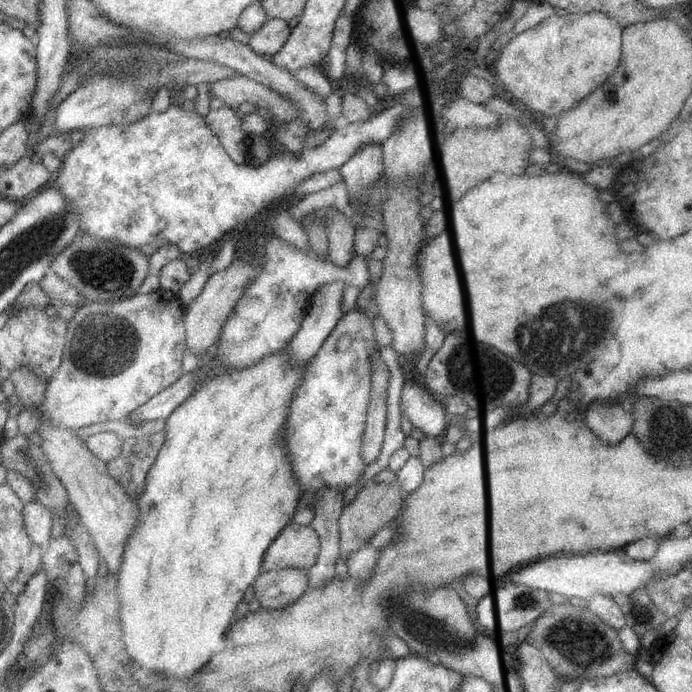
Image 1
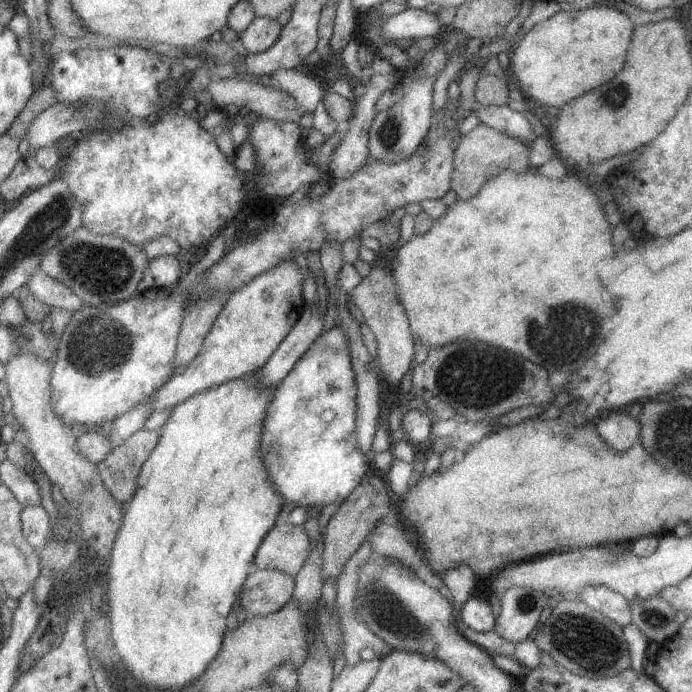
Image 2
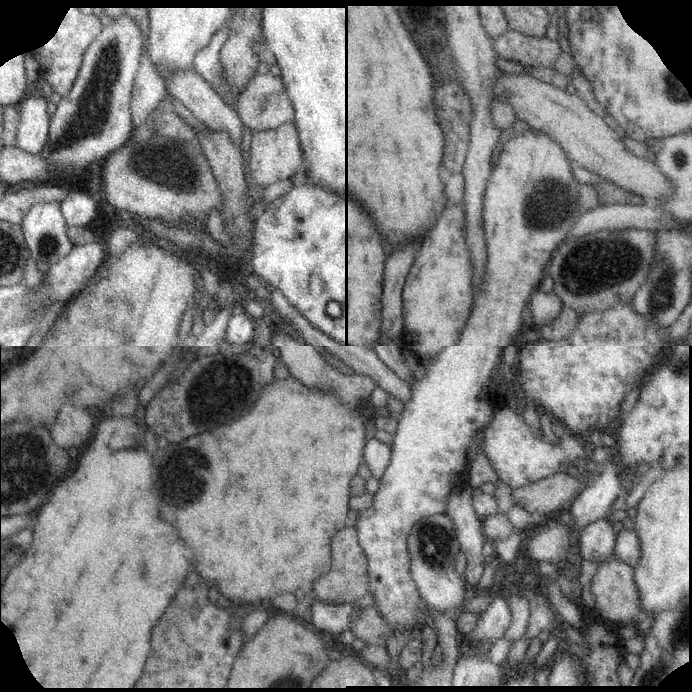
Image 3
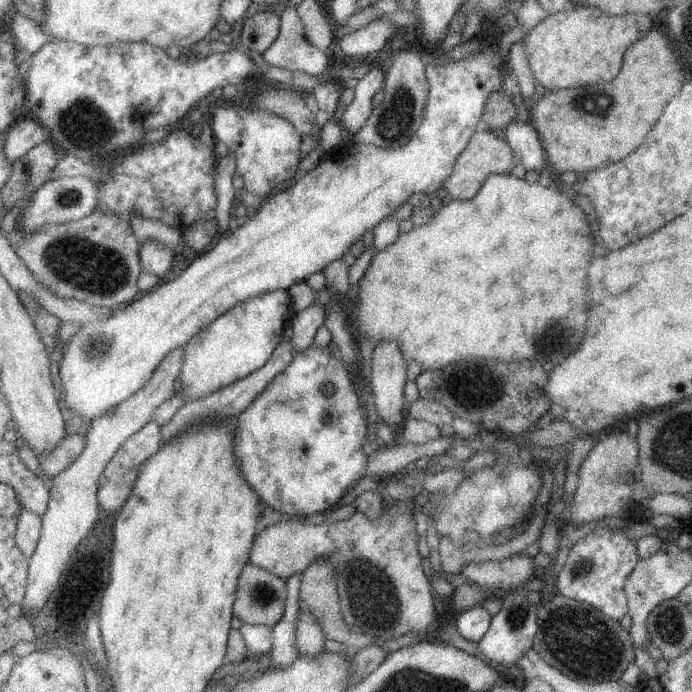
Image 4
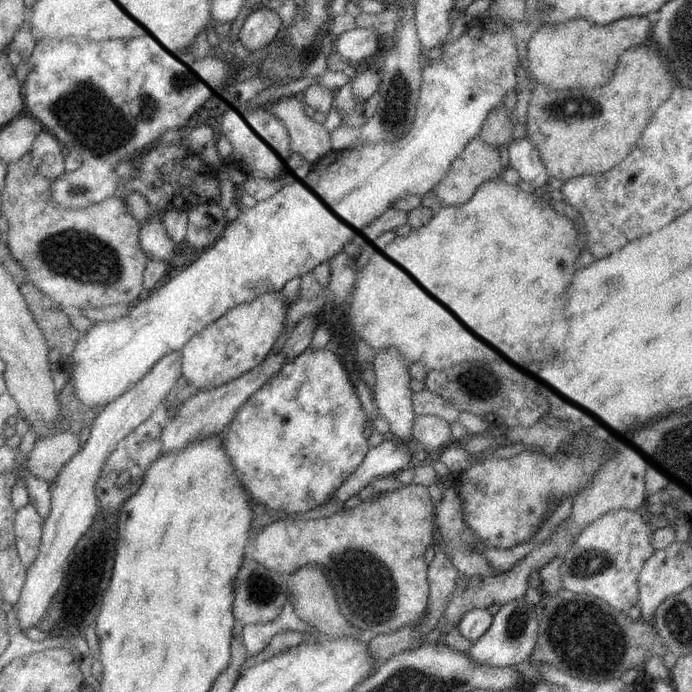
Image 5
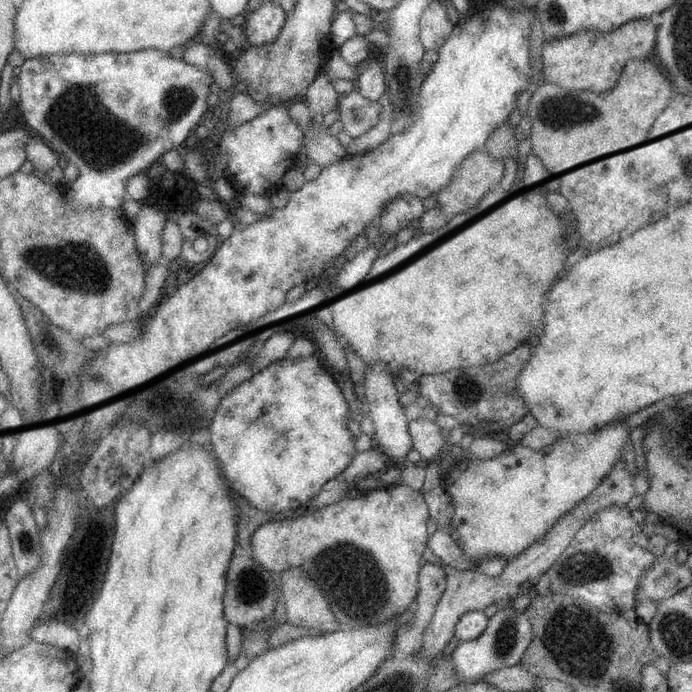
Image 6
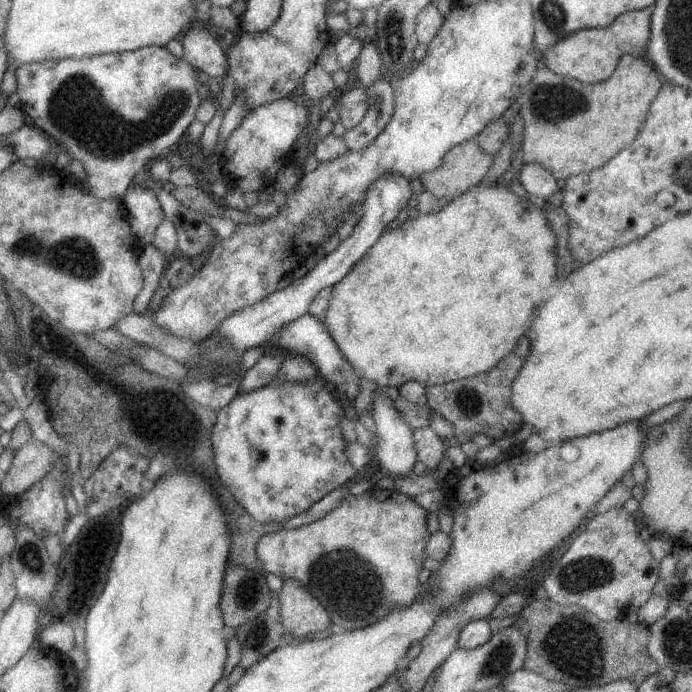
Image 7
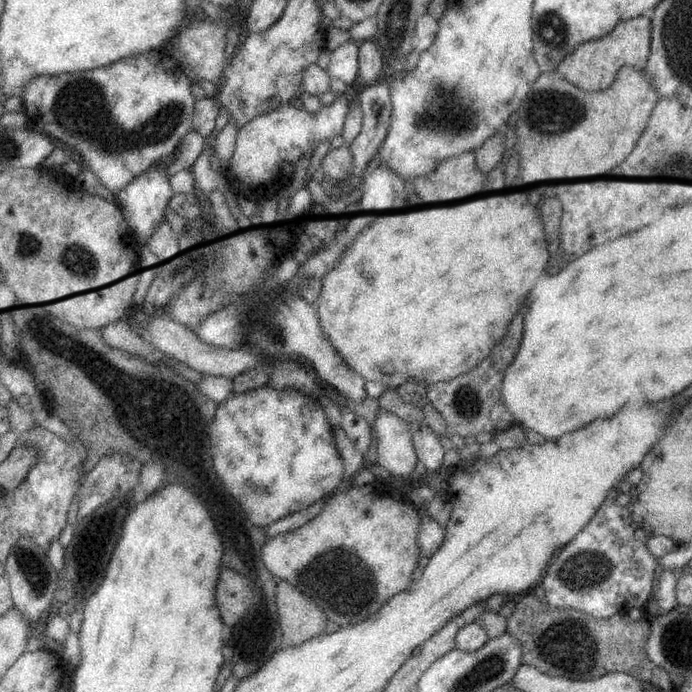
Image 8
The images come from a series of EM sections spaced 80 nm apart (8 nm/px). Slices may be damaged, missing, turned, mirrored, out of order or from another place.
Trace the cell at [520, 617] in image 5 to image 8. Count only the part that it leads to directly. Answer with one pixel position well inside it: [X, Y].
[452, 679]

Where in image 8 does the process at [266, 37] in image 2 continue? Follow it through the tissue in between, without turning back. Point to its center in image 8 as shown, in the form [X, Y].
[266, 9]

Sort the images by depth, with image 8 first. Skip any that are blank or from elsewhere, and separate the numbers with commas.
8, 7, 6, 5, 4, 3, 2, 1

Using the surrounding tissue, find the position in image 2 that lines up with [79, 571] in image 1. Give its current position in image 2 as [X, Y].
[76, 572]

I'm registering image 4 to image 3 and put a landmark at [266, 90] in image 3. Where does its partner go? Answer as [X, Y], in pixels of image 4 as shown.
[254, 605]

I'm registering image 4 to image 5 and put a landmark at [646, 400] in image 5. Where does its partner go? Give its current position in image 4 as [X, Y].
[653, 391]

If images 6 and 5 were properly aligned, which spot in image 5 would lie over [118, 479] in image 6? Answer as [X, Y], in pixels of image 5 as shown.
[125, 485]

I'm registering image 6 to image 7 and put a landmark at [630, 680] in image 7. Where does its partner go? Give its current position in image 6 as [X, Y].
[629, 677]

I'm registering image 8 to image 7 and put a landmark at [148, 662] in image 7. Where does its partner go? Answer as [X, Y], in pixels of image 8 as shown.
[148, 660]

